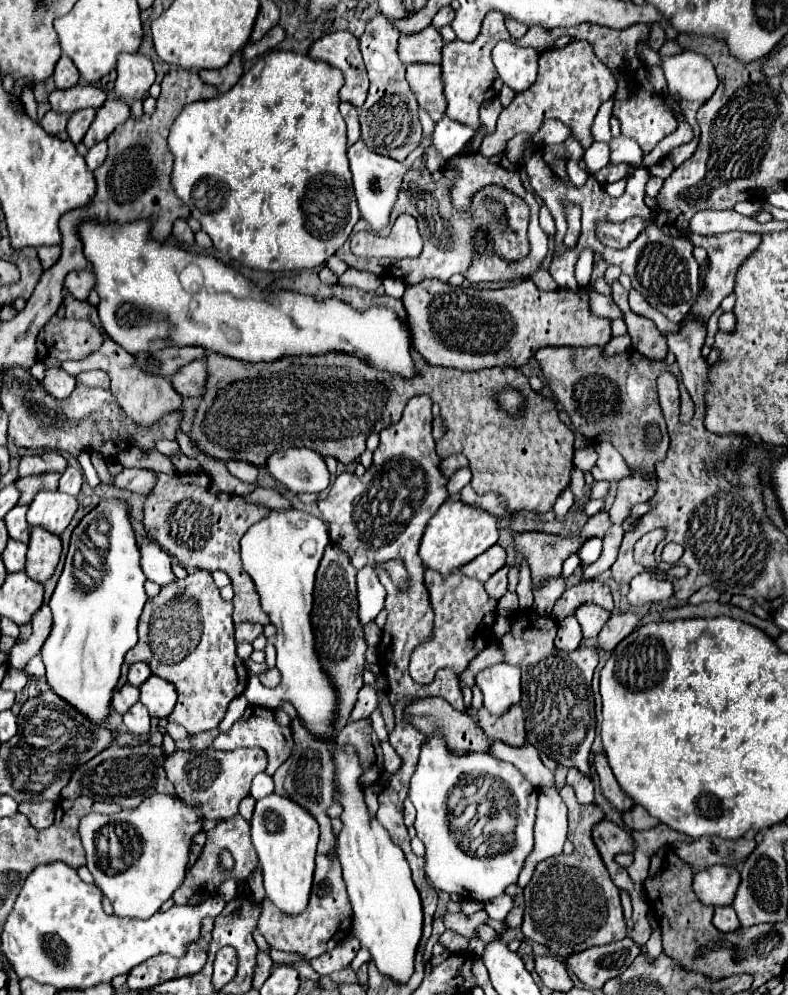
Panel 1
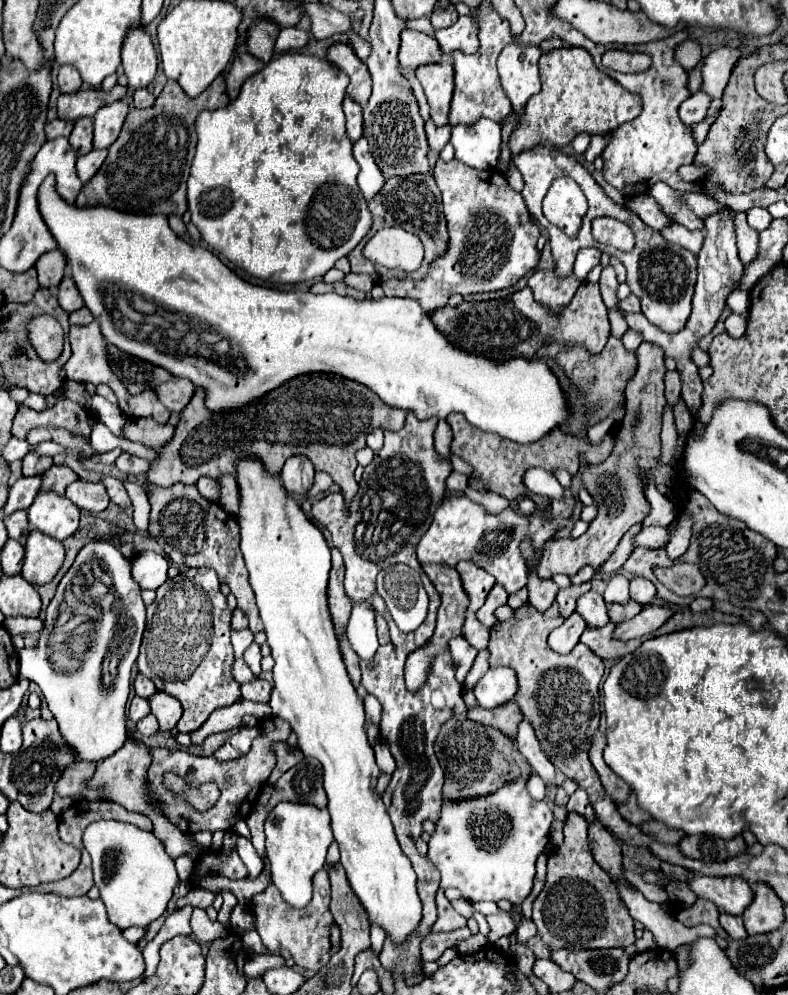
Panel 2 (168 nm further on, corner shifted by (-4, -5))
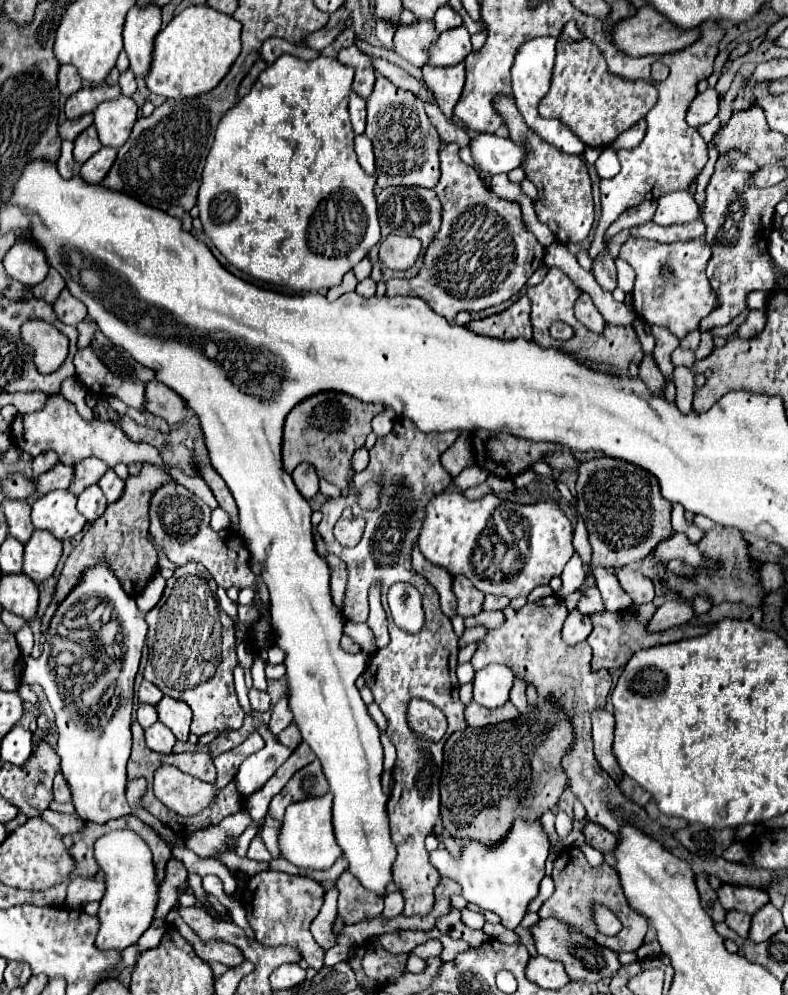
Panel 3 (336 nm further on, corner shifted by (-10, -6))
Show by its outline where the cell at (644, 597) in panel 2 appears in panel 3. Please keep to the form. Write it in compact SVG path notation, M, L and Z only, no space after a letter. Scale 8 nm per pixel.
M616 569L614 575L618 577L622 589L626 589L626 593L632 597L634 603L648 603L654 599L654 583L640 571Z

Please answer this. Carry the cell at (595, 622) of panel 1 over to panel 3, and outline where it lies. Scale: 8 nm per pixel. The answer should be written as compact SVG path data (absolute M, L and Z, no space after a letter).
M588 587L584 591L582 601L578 603L578 611L584 615L592 615L592 613L604 613L606 607L602 605L602 597L598 593L598 587Z

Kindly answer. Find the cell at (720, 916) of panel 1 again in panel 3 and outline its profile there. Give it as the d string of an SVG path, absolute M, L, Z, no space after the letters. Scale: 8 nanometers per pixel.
M728 911L726 913L726 925L736 931L742 939L748 937L748 929L750 929L750 915L746 913L740 913L740 911Z

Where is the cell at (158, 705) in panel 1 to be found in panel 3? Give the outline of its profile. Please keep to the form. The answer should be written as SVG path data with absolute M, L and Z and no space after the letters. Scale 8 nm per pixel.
M166 695L162 697L162 701L158 701L156 709L158 709L158 719L174 733L174 737L178 741L186 741L190 733L190 721L192 721L190 707Z

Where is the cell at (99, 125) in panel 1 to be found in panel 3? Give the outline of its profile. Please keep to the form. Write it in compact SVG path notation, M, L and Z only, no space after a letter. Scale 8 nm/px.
M130 97L104 101L94 111L94 125L104 147L122 147L136 123L138 107Z

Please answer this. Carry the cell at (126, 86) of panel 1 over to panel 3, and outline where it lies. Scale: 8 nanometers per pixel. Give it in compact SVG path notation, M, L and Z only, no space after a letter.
M150 5L150 9L132 7L124 25L124 51L130 59L130 69L136 77L146 77L152 65L154 41L160 31L162 19L160 9Z

